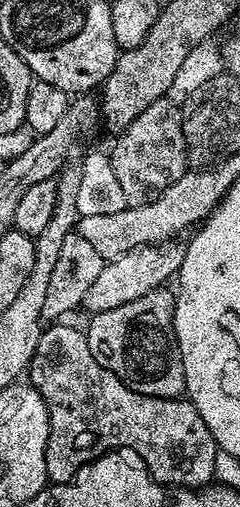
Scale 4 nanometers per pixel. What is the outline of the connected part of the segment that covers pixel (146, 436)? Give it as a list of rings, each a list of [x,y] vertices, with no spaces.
[[[56,321],[41,330],[38,349],[34,349],[34,357],[30,361],[26,372],[32,386],[38,389],[38,393],[46,401],[46,409],[50,417],[50,437],[46,441],[46,473],[49,480],[53,484],[69,483],[78,473],[80,467],[84,467],[87,463],[91,463],[93,459],[103,456],[107,443],[132,443],[132,447],[136,447],[136,451],[140,451],[140,455],[144,455],[144,459],[148,459],[148,463],[152,463],[152,471],[156,471],[156,475],[160,475],[160,479],[172,479],[172,483],[204,483],[204,479],[208,479],[208,471],[212,471],[212,447],[216,442],[210,433],[210,429],[206,429],[206,421],[202,421],[196,406],[184,397],[163,399],[153,395],[143,395],[134,389],[130,389],[117,375],[110,373],[102,365],[98,365],[98,361],[94,361],[94,353],[90,353],[87,334],[81,328],[79,331],[78,328],[67,327],[66,324],[67,322],[64,321]]]

